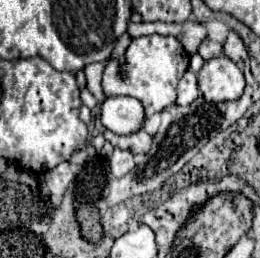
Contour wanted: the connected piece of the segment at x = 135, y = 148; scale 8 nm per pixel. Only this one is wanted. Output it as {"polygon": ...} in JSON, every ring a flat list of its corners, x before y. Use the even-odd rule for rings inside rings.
{"polygon":[[142,129,138,133,132,133,132,135,116,135,112,131,106,131,104,137,118,149,126,149,134,155,140,155,140,153,148,153,150,151,150,145,152,145,152,137]]}

